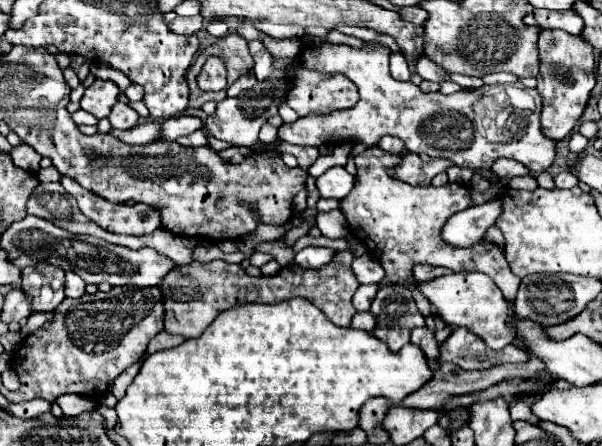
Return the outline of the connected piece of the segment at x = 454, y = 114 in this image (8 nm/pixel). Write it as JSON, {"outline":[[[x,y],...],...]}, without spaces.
{"outline":[[[368,41],[362,49],[348,45],[304,47],[300,57],[306,69],[328,75],[342,73],[360,93],[354,109],[338,111],[326,117],[302,117],[292,125],[282,125],[278,137],[286,143],[312,145],[360,139],[366,145],[378,145],[380,137],[396,135],[410,153],[428,153],[432,159],[450,159],[458,167],[490,169],[500,157],[516,159],[528,169],[540,173],[556,159],[556,141],[540,131],[542,97],[536,89],[520,85],[482,85],[478,89],[462,89],[452,95],[422,93],[420,87],[392,79],[388,71],[390,49],[382,43]]]}

